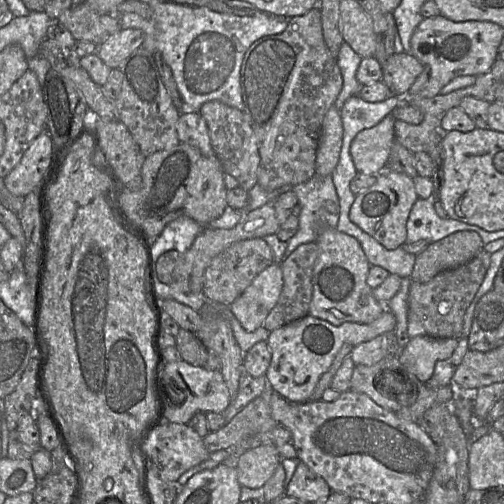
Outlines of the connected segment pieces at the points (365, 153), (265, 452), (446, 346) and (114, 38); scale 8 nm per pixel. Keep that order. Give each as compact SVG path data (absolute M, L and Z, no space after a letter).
M392 114L376 126L360 131L350 146L350 155L358 173L379 176L385 172L391 147L395 141Z
M264 444L243 453L237 463L238 481L242 487L261 488L281 463L278 448Z
M417 336L409 340L398 358L405 369L425 385L432 377L436 363L451 357L457 346L455 338Z
M120 29L110 34L105 42L98 46L96 54L111 69L117 69L121 62L138 49L144 41L144 33L139 29Z

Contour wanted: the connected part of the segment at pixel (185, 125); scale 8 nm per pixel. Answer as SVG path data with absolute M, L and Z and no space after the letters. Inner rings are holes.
M181 112L176 130L180 142L195 147L206 157L215 156L207 123L199 112Z

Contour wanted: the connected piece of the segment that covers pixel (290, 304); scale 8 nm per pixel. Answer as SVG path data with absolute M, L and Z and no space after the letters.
M316 241L298 246L281 264L283 274L283 287L276 305L268 314L263 327L272 332L289 323L302 319L309 315L310 303L312 300L313 269L318 257L318 245Z

